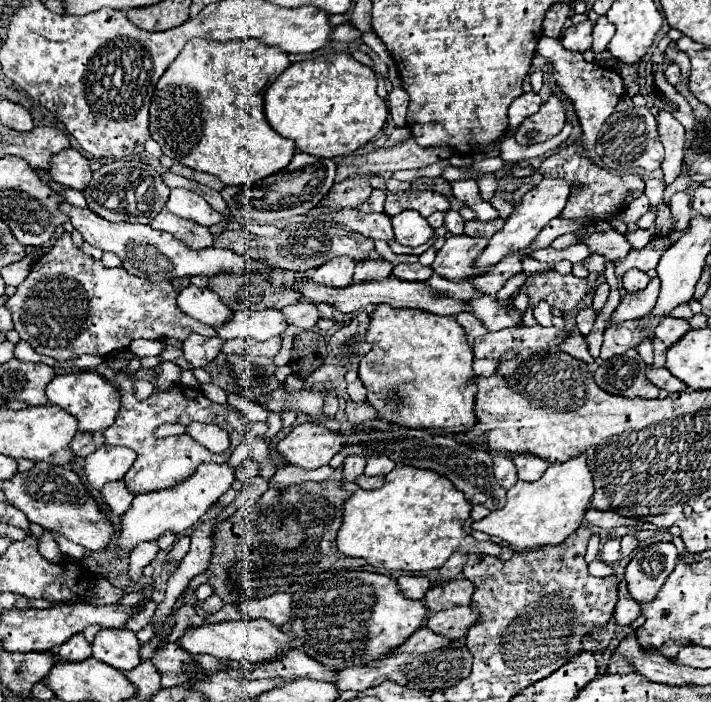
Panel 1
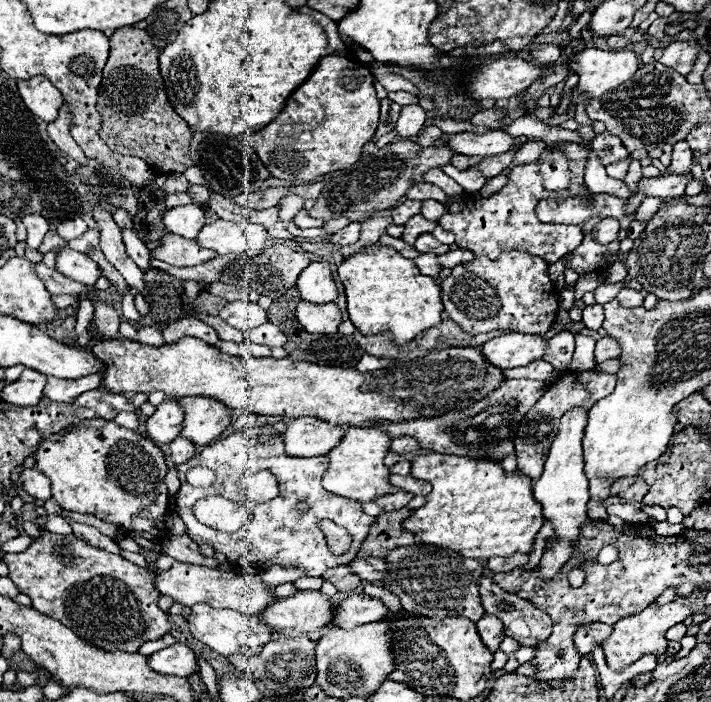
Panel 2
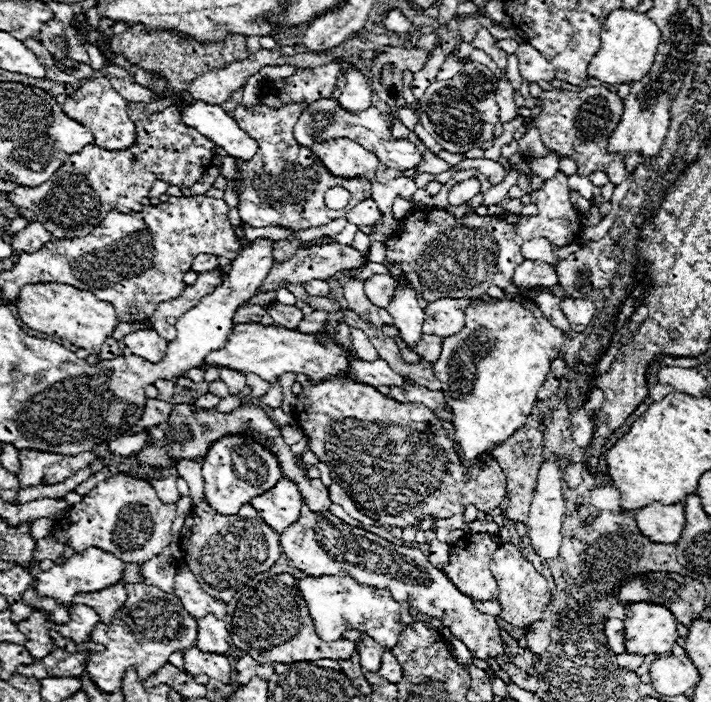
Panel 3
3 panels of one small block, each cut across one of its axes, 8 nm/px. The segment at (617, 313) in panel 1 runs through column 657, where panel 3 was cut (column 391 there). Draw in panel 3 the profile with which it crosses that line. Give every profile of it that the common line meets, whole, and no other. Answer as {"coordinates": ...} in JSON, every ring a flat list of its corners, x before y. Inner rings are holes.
{"coordinates":[[376,274,364,282,368,300,380,308,388,308,392,294,396,292,396,282,386,274]]}

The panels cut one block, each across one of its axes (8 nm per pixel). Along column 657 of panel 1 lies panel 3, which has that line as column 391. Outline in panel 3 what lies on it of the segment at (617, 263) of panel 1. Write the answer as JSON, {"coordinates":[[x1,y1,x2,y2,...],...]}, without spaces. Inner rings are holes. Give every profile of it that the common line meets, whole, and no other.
{"coordinates":[[558,172,554,178,546,180,544,186,534,192,536,206,540,210,538,216,502,216,502,218,490,218,490,216,478,216,470,214,468,218,454,220,454,216,446,208,432,208,432,210,418,210,414,214,408,214,400,226,398,232,392,234,390,240,386,240,386,260,382,264,398,264,410,284,416,292,424,296,424,300,434,302,436,298,472,298,482,296,490,286,498,286,502,290,508,288,512,282,512,274,520,262,524,262,524,256,520,252,520,246,530,238,546,238,554,246,568,246,570,242,578,240,580,234,580,216,574,210,570,202,570,188,568,178]]}

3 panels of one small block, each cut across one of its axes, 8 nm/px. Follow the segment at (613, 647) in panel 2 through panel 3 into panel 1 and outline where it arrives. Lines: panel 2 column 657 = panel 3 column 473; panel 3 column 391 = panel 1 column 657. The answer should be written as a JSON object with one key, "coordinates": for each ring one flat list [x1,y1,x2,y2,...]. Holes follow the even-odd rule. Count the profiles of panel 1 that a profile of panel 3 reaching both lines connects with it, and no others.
{"coordinates":[[656,542,642,548,628,564,624,580,628,592,636,602,648,602,656,596,656,590,672,574,678,560,678,550,672,542]]}

